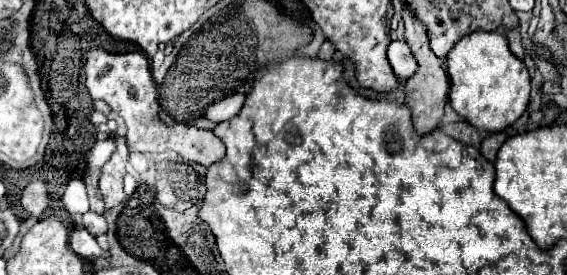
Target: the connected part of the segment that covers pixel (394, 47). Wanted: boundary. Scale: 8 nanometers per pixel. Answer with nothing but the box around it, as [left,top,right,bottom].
[387,40,417,80]

